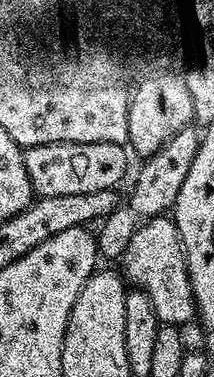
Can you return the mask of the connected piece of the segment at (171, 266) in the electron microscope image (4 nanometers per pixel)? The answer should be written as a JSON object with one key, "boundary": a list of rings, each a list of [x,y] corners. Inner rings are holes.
{"boundary":[[[167,214],[156,215],[152,219],[145,219],[140,224],[140,228],[134,233],[134,237],[130,237],[130,245],[126,245],[122,256],[122,264],[124,263],[124,271],[122,275],[125,280],[135,290],[144,291],[152,299],[154,305],[154,313],[158,316],[161,324],[164,325],[185,325],[197,318],[196,314],[196,298],[192,292],[190,285],[190,277],[188,276],[188,262],[184,260],[184,247],[180,243],[180,234],[176,228],[175,218],[169,217]]]}

